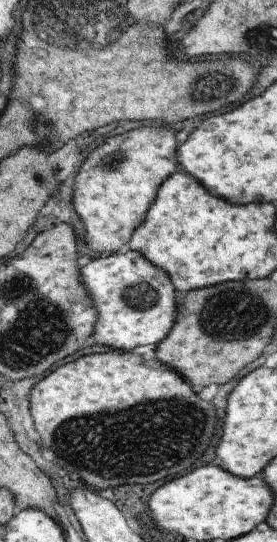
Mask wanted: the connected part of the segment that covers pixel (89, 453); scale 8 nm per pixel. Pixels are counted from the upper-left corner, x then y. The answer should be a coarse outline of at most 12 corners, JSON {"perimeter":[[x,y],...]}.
{"perimeter":[[116,350],[31,388],[38,446],[94,488],[192,468],[220,420]]}

